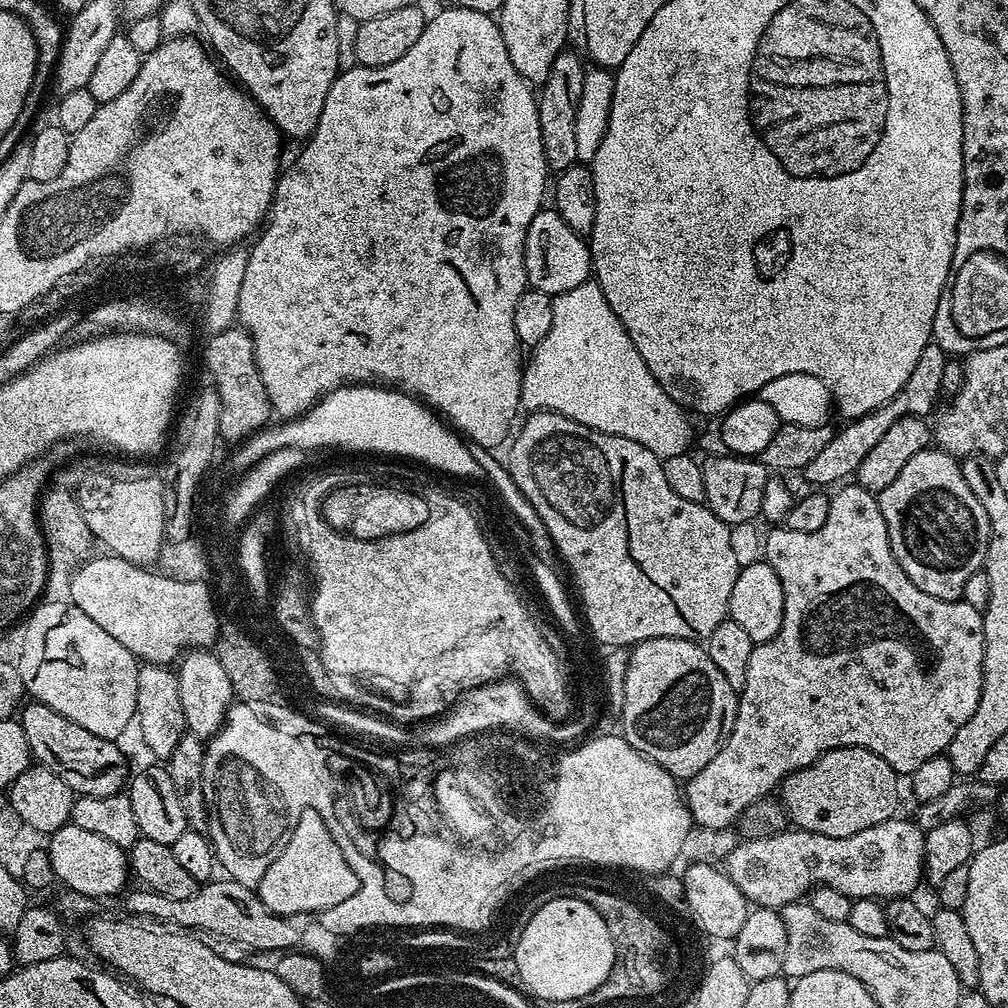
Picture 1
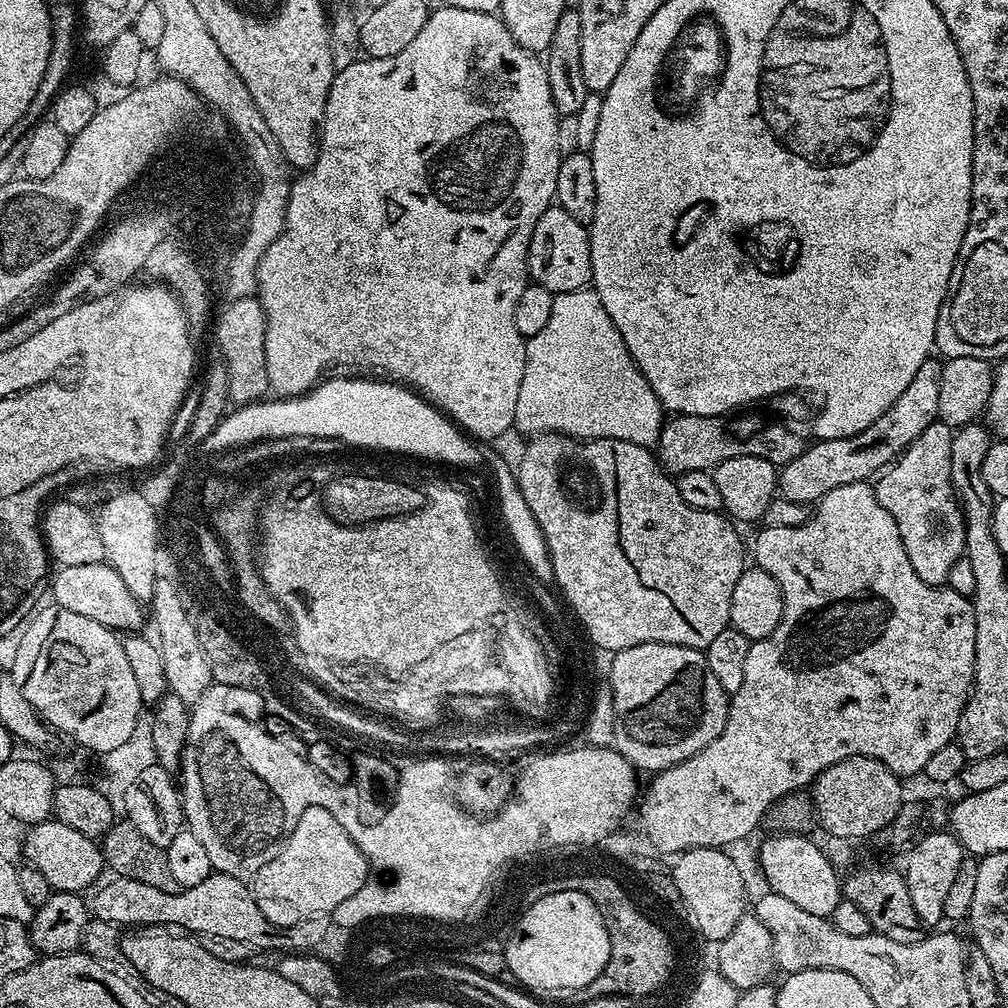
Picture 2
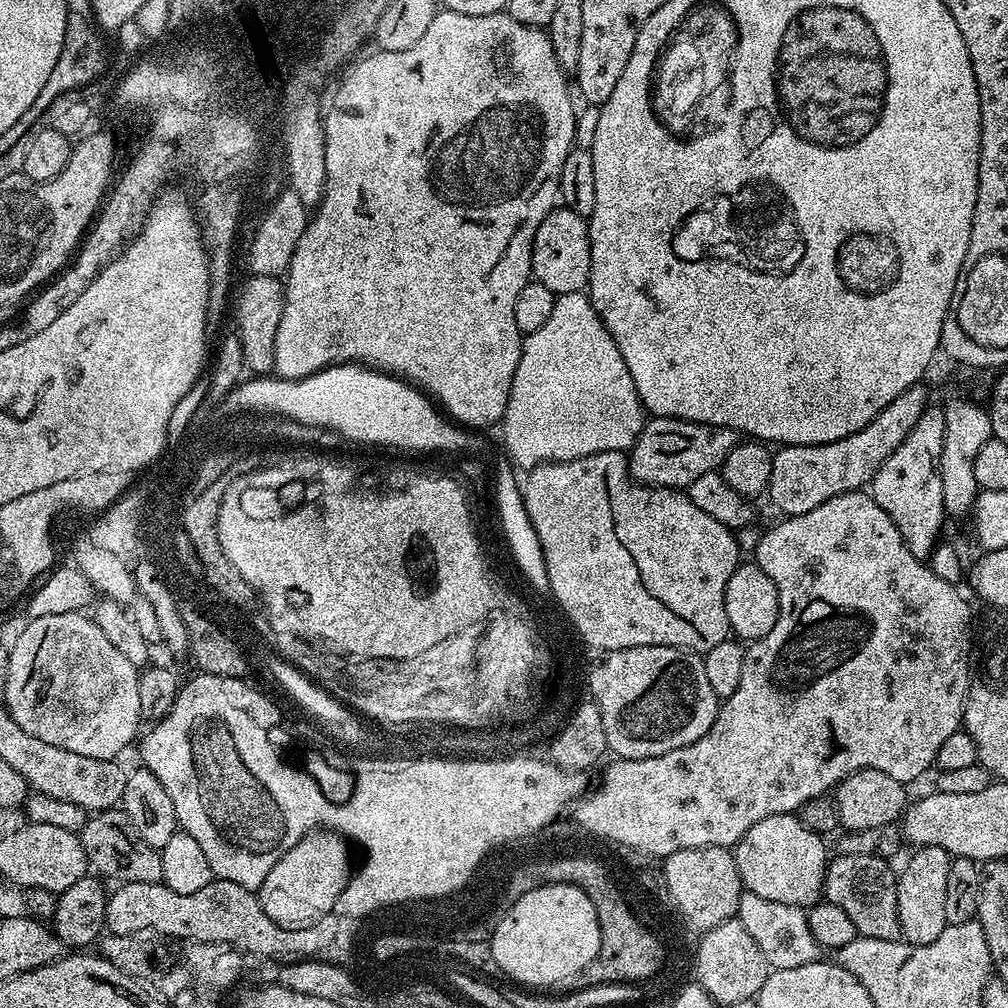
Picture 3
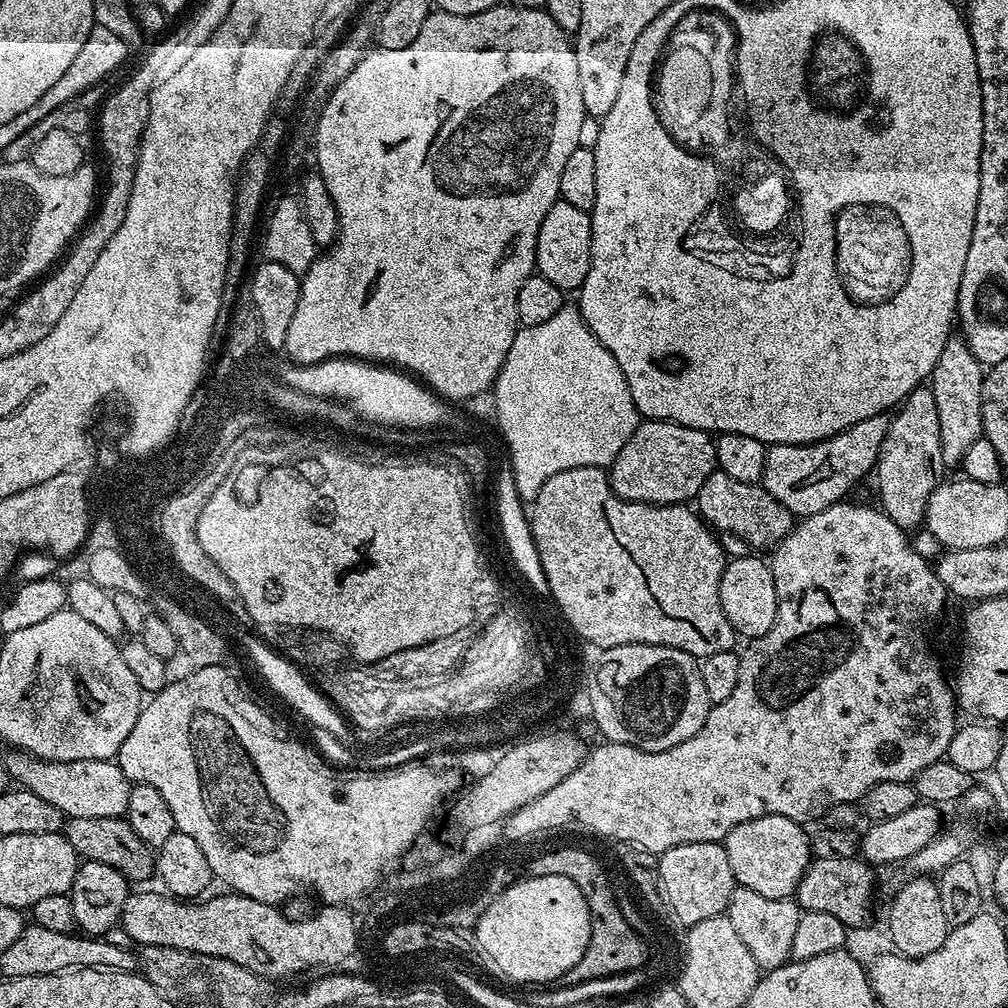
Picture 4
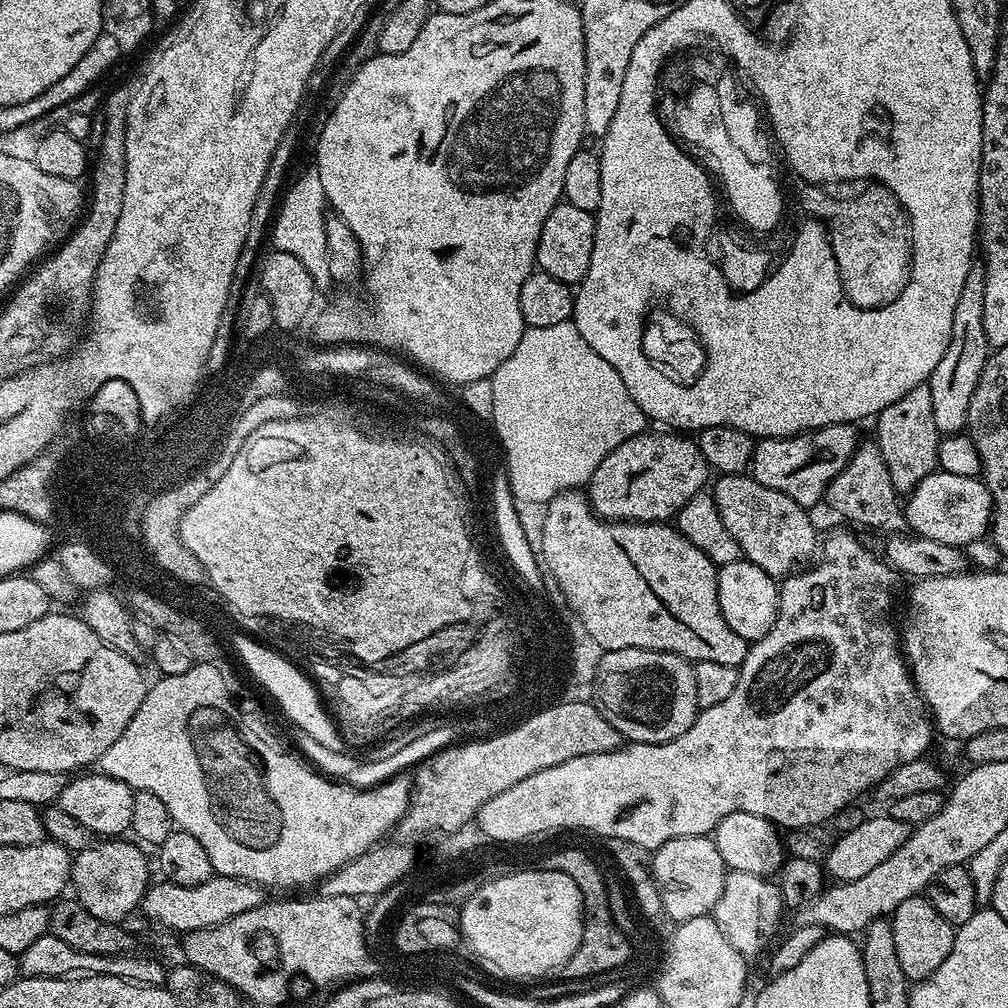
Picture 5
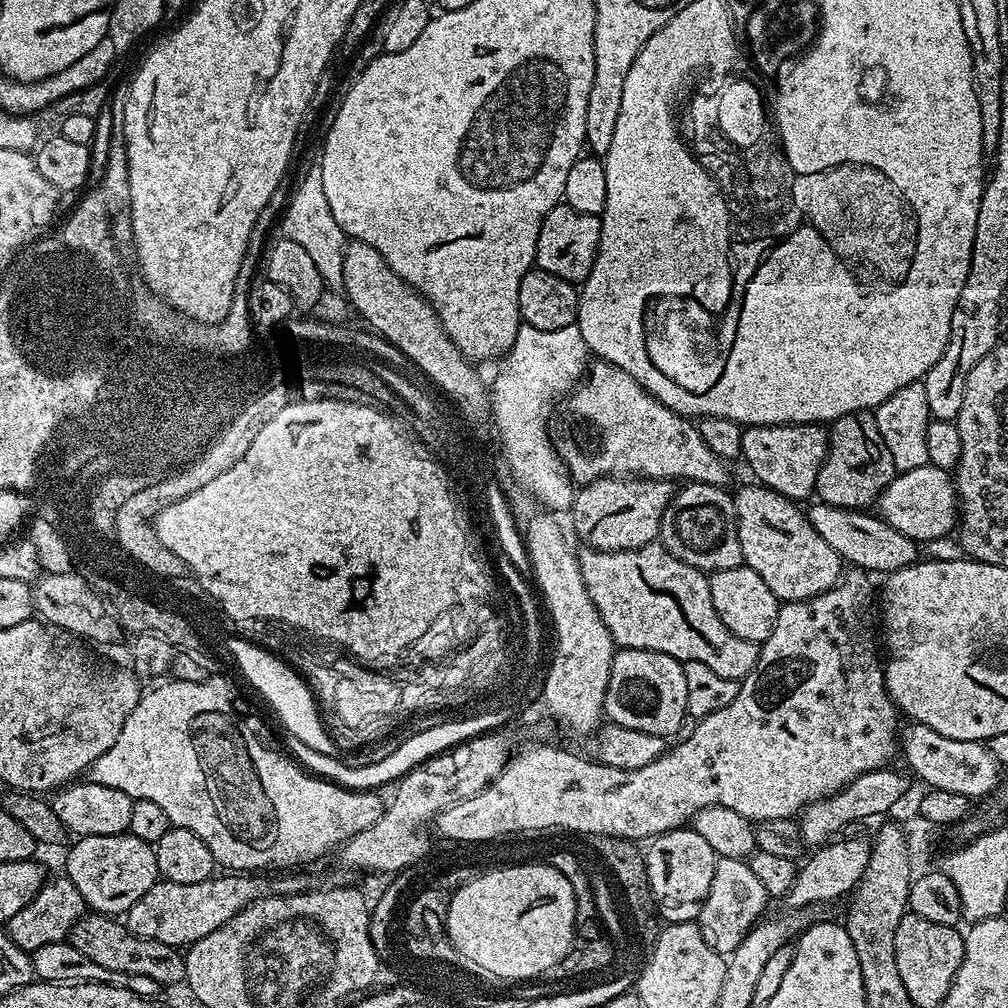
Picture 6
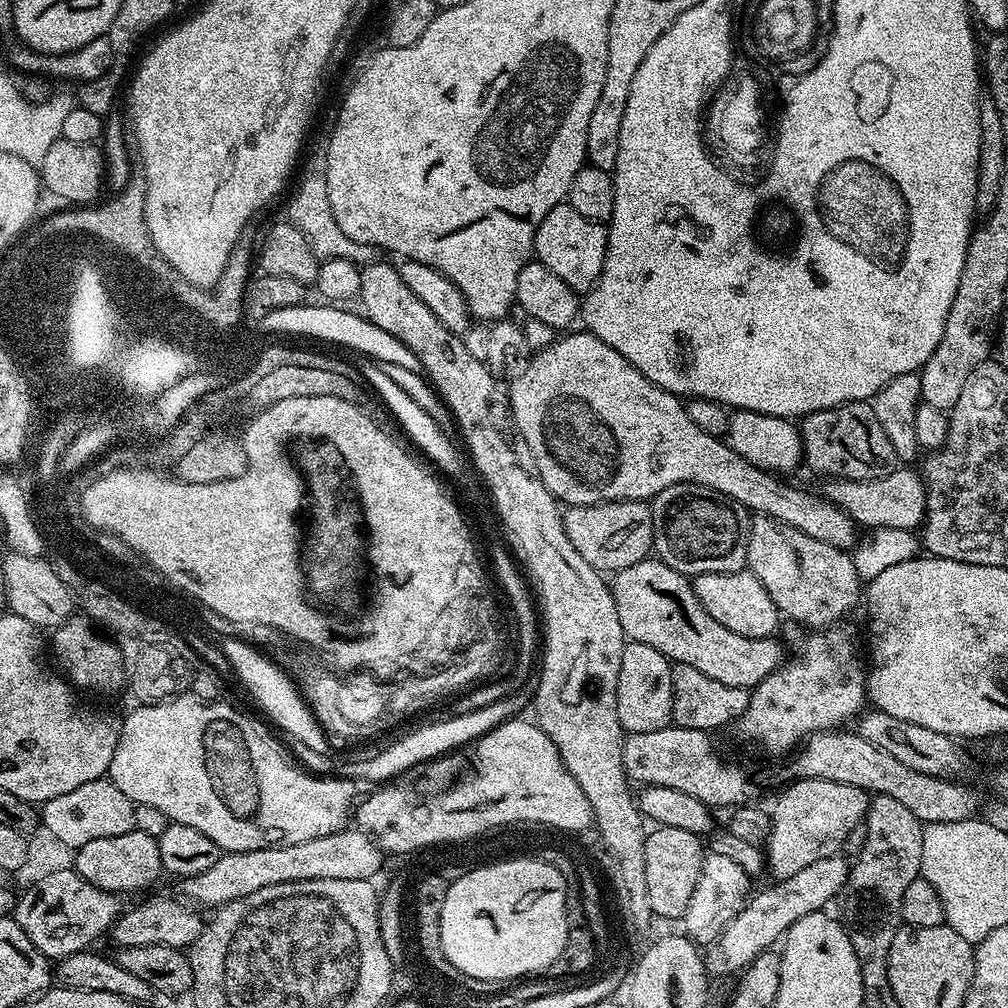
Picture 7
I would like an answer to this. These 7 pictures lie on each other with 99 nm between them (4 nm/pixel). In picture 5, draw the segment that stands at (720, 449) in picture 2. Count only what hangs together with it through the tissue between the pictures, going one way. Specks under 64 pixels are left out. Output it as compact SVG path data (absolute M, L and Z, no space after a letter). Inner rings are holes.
M645 430L639 436L622 442L610 455L598 462L598 470L588 479L586 495L593 512L602 520L627 520L637 524L659 524L671 521L690 498L705 491L710 469L695 439L687 440L687 435L673 434L668 430Z

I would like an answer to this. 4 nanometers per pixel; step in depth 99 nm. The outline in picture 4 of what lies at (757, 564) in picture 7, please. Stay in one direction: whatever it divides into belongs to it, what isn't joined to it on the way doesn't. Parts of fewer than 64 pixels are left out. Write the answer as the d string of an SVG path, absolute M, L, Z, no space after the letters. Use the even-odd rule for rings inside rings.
M719 470L712 472L710 478L702 482L702 490L698 490L694 508L717 533L738 534L738 538L745 540L752 550L775 549L794 527L792 512L786 510L786 506L782 506L774 494L764 489L763 483L738 482L738 478L730 478L730 474Z

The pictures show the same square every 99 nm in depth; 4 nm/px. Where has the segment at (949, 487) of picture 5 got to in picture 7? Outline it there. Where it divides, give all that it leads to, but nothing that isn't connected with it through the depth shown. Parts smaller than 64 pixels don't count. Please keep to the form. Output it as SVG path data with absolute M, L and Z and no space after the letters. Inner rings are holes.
M900 466L888 476L877 480L837 480L829 479L823 495L834 502L861 529L897 528L916 530L923 525L924 513L928 511L928 489L919 471L911 472L911 467Z

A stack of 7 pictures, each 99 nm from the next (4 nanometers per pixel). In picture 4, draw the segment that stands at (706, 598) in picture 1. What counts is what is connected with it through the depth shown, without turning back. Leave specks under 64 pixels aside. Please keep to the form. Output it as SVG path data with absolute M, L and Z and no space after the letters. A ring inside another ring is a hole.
M578 466L574 470L562 470L562 474L554 474L538 490L536 499L530 504L530 523L532 537L538 546L538 558L542 562L542 570L546 574L548 592L556 599L555 607L559 615L568 620L571 631L575 632L581 641L589 640L602 649L627 644L657 644L674 650L682 650L686 654L703 658L710 654L722 654L733 651L737 647L736 631L730 626L726 614L722 610L720 583L726 563L726 553L720 544L720 537L705 521L699 512L688 504L643 504L624 500L614 494L612 484L608 480L608 472L594 466Z

